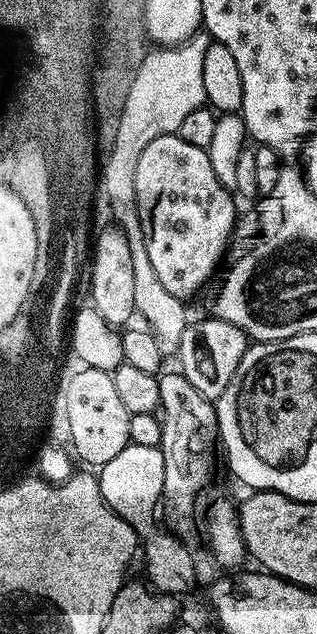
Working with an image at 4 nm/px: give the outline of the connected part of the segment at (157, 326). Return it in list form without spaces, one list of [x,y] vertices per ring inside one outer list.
[[[197,32],[191,38],[177,44],[177,46],[156,48],[145,56],[126,95],[125,107],[122,108],[121,118],[118,122],[116,146],[103,159],[102,169],[98,174],[98,194],[99,196],[101,194],[108,201],[109,216],[116,221],[113,223],[126,235],[130,244],[130,257],[134,260],[135,313],[139,317],[145,318],[143,321],[146,323],[147,329],[152,331],[154,340],[158,340],[158,348],[161,354],[165,356],[175,355],[178,344],[182,340],[182,332],[186,332],[188,327],[190,315],[188,315],[187,308],[184,307],[187,305],[181,299],[175,298],[170,292],[166,292],[162,280],[158,280],[158,275],[154,272],[153,266],[150,265],[150,256],[146,256],[144,229],[136,211],[134,176],[138,172],[138,159],[142,157],[143,150],[153,140],[158,140],[158,136],[179,132],[182,128],[182,120],[186,120],[186,116],[190,116],[190,112],[201,109],[205,105],[206,87],[202,84],[202,59],[206,56],[209,41],[210,38],[207,33]]]

